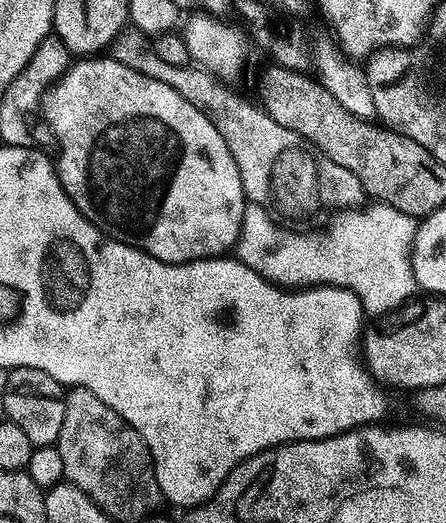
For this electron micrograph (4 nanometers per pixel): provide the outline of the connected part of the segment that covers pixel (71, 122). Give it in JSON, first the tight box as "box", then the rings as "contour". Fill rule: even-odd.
{"box":[42,54,246,264],"contour":[[[96,54],[91,58],[80,58],[74,66],[69,66],[59,77],[58,82],[53,83],[44,93],[42,99],[42,113],[56,144],[60,147],[60,153],[54,156],[56,176],[60,179],[60,185],[64,193],[74,202],[74,206],[80,213],[93,224],[99,232],[104,233],[110,240],[117,240],[128,244],[132,248],[140,248],[167,264],[188,264],[191,260],[207,260],[220,258],[227,250],[235,249],[240,236],[240,226],[244,217],[246,197],[242,178],[238,174],[238,166],[222,138],[215,130],[214,122],[204,112],[197,112],[196,108],[178,90],[166,86],[166,82],[150,78],[138,70],[130,70],[130,66],[122,66],[122,62],[112,59],[108,54]]]}

